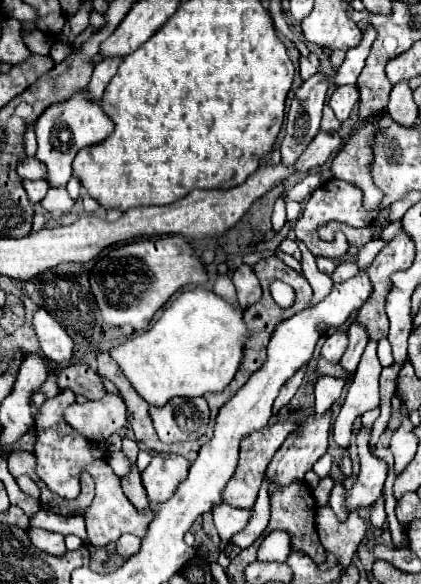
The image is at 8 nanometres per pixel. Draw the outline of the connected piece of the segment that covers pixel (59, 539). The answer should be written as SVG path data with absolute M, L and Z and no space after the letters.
M31 528L29 530L29 538L31 542L47 552L47 554L53 554L53 556L63 556L67 552L65 548L65 538L61 534L55 534L55 532L49 532L49 530L41 530L41 528Z

